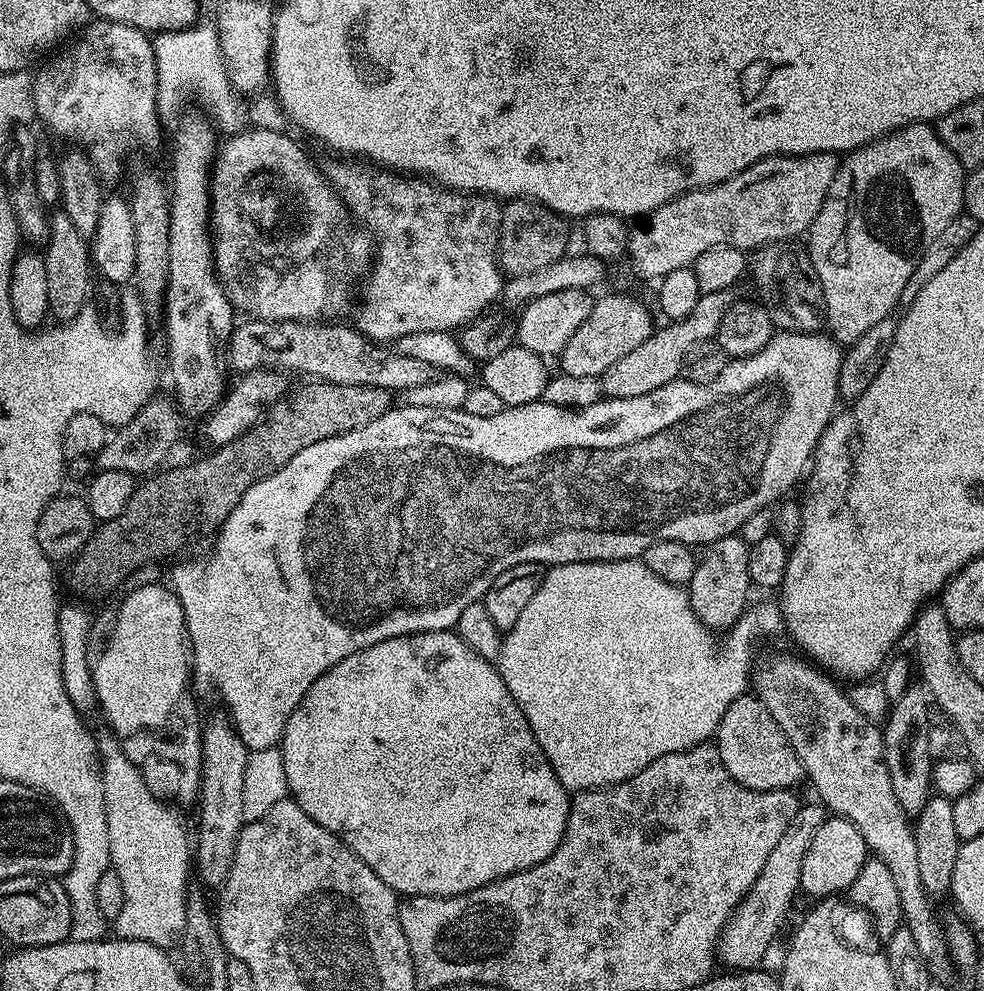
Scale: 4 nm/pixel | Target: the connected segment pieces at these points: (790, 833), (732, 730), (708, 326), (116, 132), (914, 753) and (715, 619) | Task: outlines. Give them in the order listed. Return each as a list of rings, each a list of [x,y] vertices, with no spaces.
[[[819,802],[801,803],[798,814],[790,818],[790,826],[778,838],[770,858],[766,858],[764,873],[754,882],[744,901],[736,908],[723,932],[720,933],[718,960],[728,970],[752,970],[768,952],[768,947],[776,940],[780,927],[784,924],[784,915],[792,908],[792,899],[800,892],[802,858],[810,846],[810,838],[818,834],[818,826],[826,819],[826,809]]]
[[[745,694],[730,702],[730,710],[722,714],[722,722],[714,737],[726,770],[742,786],[759,792],[773,792],[783,788],[792,790],[799,780],[805,779],[804,768],[798,754],[790,746],[782,726],[770,718],[770,710],[755,694]]]
[[[731,291],[705,292],[698,298],[698,306],[685,318],[665,323],[665,328],[657,327],[642,346],[630,350],[626,358],[620,358],[614,366],[605,370],[602,377],[602,392],[608,398],[638,398],[658,390],[685,371],[689,354],[702,342],[713,339],[720,330],[720,323],[726,310],[734,302]]]
[[[96,18],[78,39],[73,48],[57,51],[57,56],[34,76],[32,106],[37,121],[40,119],[54,135],[73,140],[97,169],[104,170],[114,167],[132,143],[152,148],[160,140],[153,37],[132,25]]]
[[[920,682],[908,685],[902,698],[891,701],[888,715],[882,724],[884,734],[884,761],[890,770],[890,783],[894,786],[894,798],[902,806],[902,810],[914,818],[924,807],[929,796],[933,795],[932,765],[928,741],[928,725],[930,723],[930,697]]]
[[[733,534],[707,545],[705,552],[708,553],[705,556],[701,555],[699,557],[696,569],[694,570],[694,578],[686,585],[686,591],[690,598],[690,604],[694,606],[694,612],[698,614],[698,618],[707,628],[727,630],[736,625],[736,621],[744,615],[750,604],[748,591],[753,591],[754,588],[750,578],[750,546],[741,536]]]

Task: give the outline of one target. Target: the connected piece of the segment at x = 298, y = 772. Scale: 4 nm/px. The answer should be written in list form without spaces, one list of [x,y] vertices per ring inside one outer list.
[[[452,630],[413,632],[411,636],[395,636],[389,640],[378,642],[374,646],[366,646],[362,650],[350,654],[350,658],[342,658],[342,662],[338,662],[330,670],[326,670],[322,674],[322,678],[318,678],[318,682],[314,682],[314,686],[310,686],[310,690],[306,690],[302,702],[298,702],[298,706],[288,715],[284,735],[278,747],[286,762],[286,782],[291,799],[296,800],[298,806],[302,806],[302,810],[306,810],[306,814],[310,814],[310,818],[314,818],[314,822],[318,822],[318,826],[335,832],[337,836],[343,838],[348,849],[354,854],[358,854],[358,858],[362,858],[362,862],[366,862],[366,866],[370,866],[370,870],[374,870],[374,874],[378,874],[378,878],[382,878],[382,882],[386,882],[386,886],[390,886],[404,898],[410,896],[461,896],[470,890],[500,880],[504,876],[515,872],[524,872],[528,868],[533,868],[535,864],[541,864],[546,858],[550,858],[550,854],[554,854],[554,850],[558,850],[564,837],[570,803],[568,789],[562,786],[562,782],[558,782],[558,774],[554,774],[546,754],[542,754],[542,746],[538,746],[538,738],[534,738],[534,730],[530,730],[518,702],[514,702],[510,690],[506,690],[506,682],[502,682],[499,667],[493,661],[474,654],[474,650],[470,650],[470,646],[466,646],[466,642],[462,642],[462,638]]]

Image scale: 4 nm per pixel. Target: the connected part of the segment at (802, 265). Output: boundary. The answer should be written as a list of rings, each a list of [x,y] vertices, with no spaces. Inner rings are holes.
[[[781,242],[766,244],[762,248],[755,249],[750,260],[750,276],[756,279],[757,286],[764,291],[763,299],[771,305],[770,311],[777,329],[816,334],[826,324],[822,315],[825,311],[822,282],[814,270],[807,251],[803,247],[795,248],[796,246],[792,242]]]

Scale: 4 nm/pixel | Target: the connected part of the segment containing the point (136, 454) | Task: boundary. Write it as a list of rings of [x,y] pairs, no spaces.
[[[158,397],[149,399],[130,422],[121,425],[109,437],[102,450],[94,457],[97,471],[122,470],[123,473],[130,473],[133,476],[139,476],[139,474],[146,476],[165,463],[163,460],[177,442],[184,420],[173,399]]]

